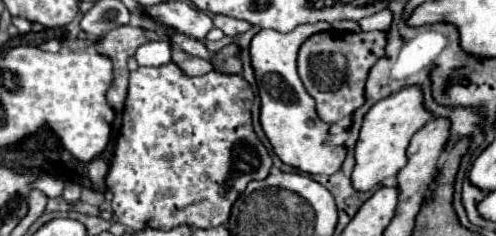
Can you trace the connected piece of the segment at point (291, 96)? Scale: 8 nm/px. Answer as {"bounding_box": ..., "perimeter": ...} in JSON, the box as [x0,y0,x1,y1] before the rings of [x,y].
{"bounding_box":[249,23,345,175],"perimeter":[[[313,23],[313,25],[299,25],[289,33],[277,33],[271,29],[261,29],[253,35],[249,45],[251,67],[255,73],[255,81],[259,87],[261,97],[261,127],[273,145],[275,155],[291,167],[297,167],[303,173],[315,175],[333,175],[341,161],[345,159],[343,147],[325,147],[323,141],[327,139],[329,125],[321,121],[313,109],[313,99],[305,93],[305,87],[297,75],[297,51],[303,41],[319,31],[329,31],[329,23]]]}

